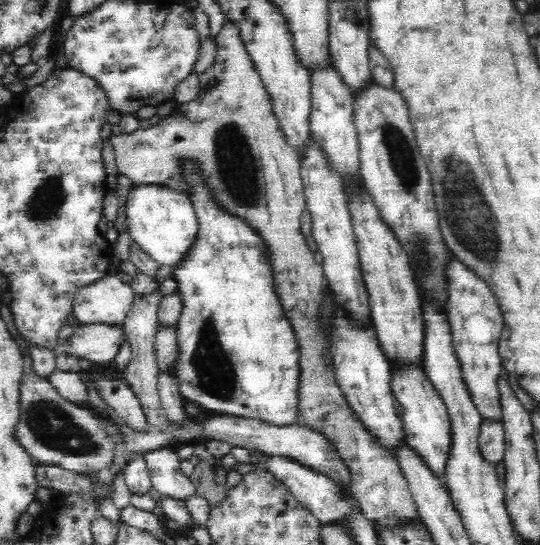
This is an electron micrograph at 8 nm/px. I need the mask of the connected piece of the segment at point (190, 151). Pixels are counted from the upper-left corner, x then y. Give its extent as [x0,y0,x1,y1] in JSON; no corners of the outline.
[106,19,421,524]

